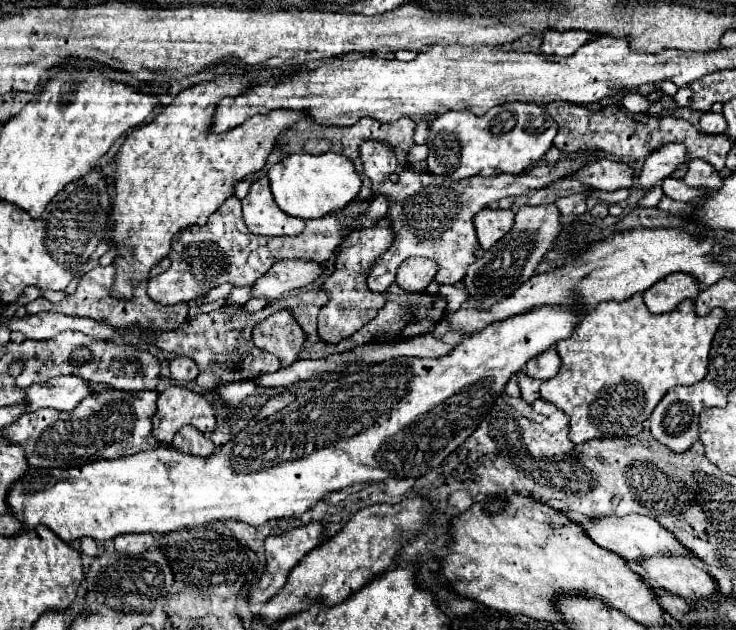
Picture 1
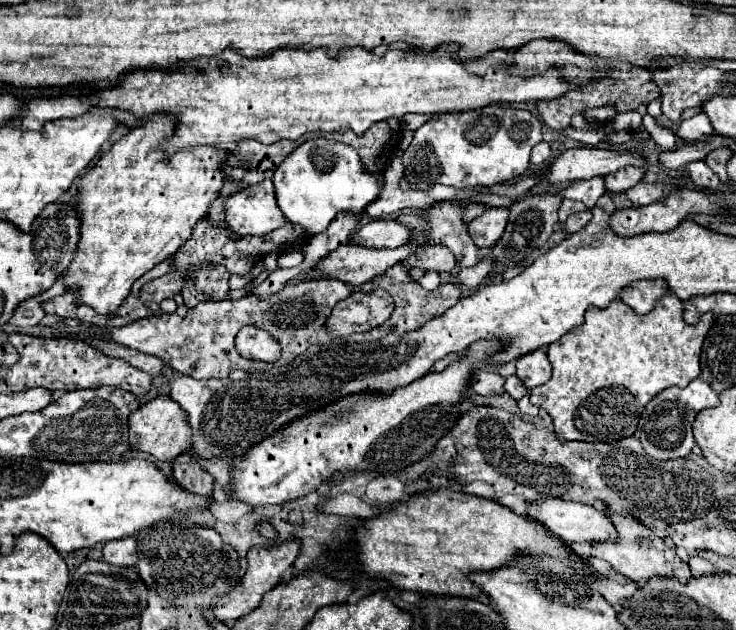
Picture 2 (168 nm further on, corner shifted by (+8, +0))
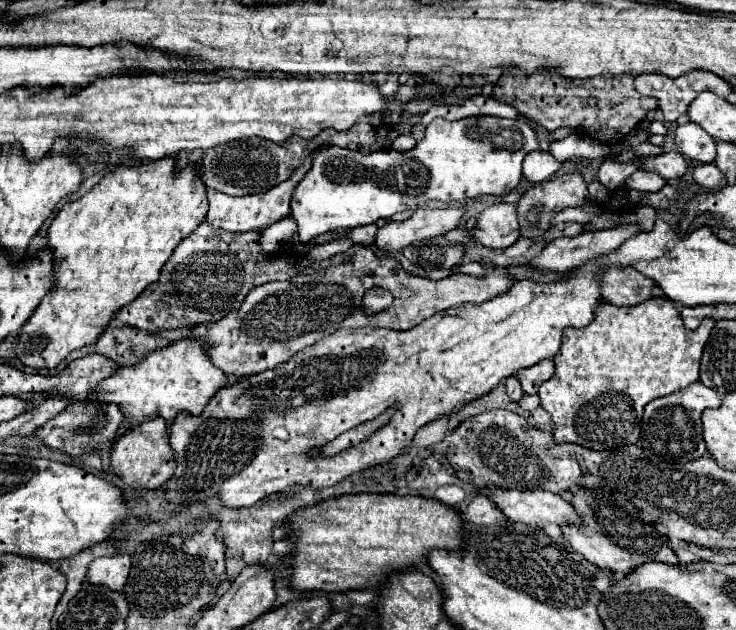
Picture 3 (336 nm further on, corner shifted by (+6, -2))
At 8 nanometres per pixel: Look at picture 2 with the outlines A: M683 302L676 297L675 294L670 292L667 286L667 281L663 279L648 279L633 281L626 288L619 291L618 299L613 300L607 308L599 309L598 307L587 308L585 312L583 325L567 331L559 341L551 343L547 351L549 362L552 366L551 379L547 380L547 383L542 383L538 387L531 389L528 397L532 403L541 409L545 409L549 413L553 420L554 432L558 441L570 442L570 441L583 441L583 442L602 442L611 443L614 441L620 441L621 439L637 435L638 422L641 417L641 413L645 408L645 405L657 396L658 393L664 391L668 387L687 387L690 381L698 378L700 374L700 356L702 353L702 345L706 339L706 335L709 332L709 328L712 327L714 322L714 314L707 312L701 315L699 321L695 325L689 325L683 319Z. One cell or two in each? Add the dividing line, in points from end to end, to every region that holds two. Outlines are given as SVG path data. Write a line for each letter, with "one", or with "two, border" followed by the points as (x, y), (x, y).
A: two, border (669, 292), (665, 293), (650, 310), (643, 313), (633, 310), (622, 300), (618, 299)

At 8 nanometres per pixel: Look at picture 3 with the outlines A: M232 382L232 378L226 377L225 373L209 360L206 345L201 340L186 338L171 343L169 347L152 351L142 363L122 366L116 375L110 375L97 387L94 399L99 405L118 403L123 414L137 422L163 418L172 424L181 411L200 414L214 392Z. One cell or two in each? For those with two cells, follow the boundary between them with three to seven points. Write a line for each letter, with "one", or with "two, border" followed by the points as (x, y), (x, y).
A: one

